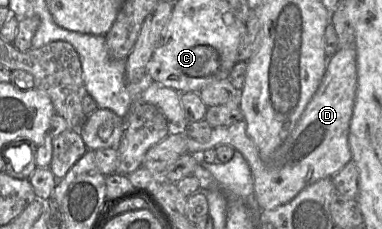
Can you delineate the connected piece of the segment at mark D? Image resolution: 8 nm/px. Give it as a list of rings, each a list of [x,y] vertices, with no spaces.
[[[354,46],[338,49],[336,53],[327,59],[323,79],[306,105],[295,127],[290,132],[281,146],[269,159],[261,159],[253,141],[246,133],[246,122],[237,121],[230,126],[212,129],[211,136],[206,142],[199,142],[187,138],[187,152],[192,154],[198,151],[214,149],[219,144],[228,144],[234,150],[239,151],[245,158],[251,170],[254,181],[254,193],[261,210],[272,209],[292,200],[301,190],[326,177],[332,177],[349,161],[352,153],[348,143],[349,126],[353,114],[355,95],[357,89],[356,51]]]

